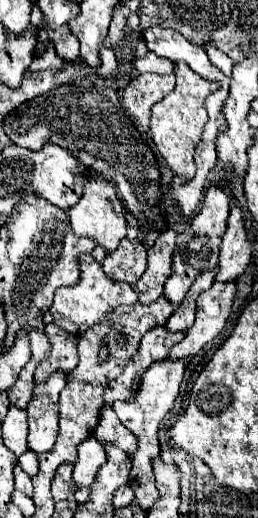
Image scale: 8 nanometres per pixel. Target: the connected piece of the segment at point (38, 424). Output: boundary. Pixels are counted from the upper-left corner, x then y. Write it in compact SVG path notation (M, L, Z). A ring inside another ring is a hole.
M53 374L43 384L37 384L33 398L27 404L29 418L29 450L43 454L51 450L59 432L59 392L65 386L63 374Z

